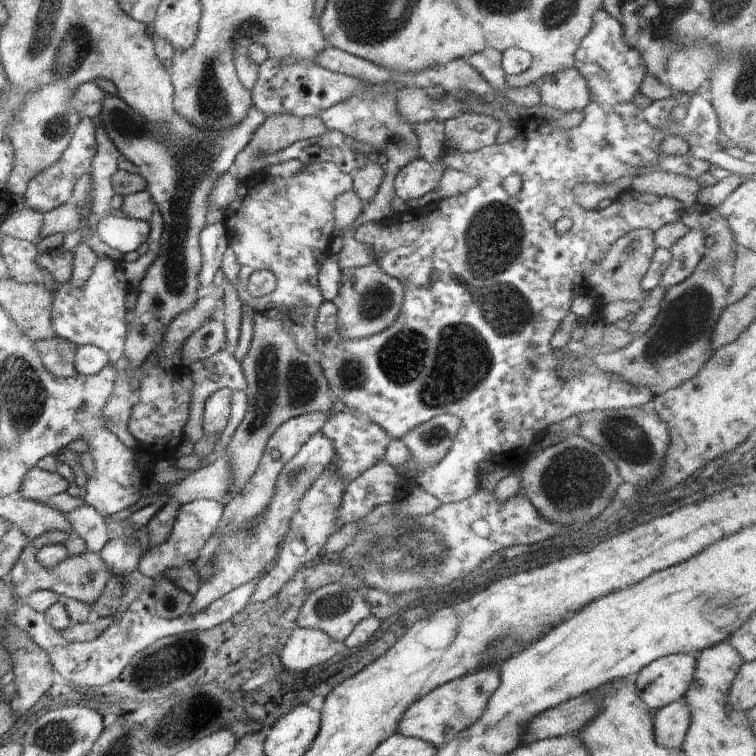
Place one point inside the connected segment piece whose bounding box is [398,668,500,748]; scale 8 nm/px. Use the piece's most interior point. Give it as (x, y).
(443, 713)

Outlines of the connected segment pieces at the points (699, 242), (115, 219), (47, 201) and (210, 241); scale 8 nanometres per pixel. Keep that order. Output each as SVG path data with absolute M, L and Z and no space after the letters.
M689 229L670 248L671 263L662 275L660 285L664 288L678 284L687 279L701 261L704 253L705 238L708 233Z
M107 216L100 221L96 234L103 244L126 254L147 242L150 229L148 221L124 216Z
M82 118L75 129L73 138L62 154L60 160L52 164L48 169L40 172L32 181L28 182L24 203L28 209L33 209L39 213L46 213L64 205L71 198L76 182L85 174L89 173L92 158L95 154L95 137L93 134L91 120Z
M212 210L206 212L207 226L199 235L199 247L201 248L202 266L198 275L200 288L208 286L220 270L224 253L229 247L226 229L224 226L224 216L226 210Z

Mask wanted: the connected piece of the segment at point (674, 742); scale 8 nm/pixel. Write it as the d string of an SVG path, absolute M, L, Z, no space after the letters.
M684 697L653 713L653 732L659 746L682 750L689 725L690 714Z

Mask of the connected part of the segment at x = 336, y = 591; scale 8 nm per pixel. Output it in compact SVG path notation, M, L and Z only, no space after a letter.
M330 582L308 595L298 613L297 626L325 632L330 638L344 643L355 626L370 615L371 606L360 592L339 582Z

